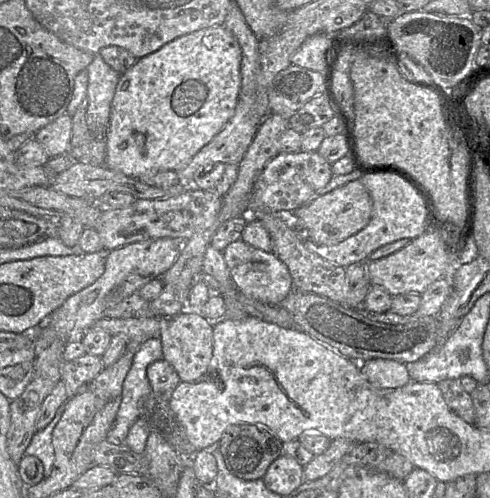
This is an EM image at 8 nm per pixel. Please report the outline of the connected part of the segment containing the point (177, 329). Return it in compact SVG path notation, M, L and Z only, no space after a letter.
M189 310L164 321L159 334L163 358L177 371L181 381L195 382L209 370L213 356L213 328L206 317Z

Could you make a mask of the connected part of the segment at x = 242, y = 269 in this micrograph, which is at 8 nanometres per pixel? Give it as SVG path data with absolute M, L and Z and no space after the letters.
M239 239L229 244L223 254L235 286L249 298L280 305L294 287L287 265L273 252L257 249Z

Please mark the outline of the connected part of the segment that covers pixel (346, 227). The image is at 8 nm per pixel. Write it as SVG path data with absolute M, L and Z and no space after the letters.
M360 180L351 181L331 192L314 197L292 213L293 227L300 228L306 239L317 245L335 245L362 230L370 221L373 204Z

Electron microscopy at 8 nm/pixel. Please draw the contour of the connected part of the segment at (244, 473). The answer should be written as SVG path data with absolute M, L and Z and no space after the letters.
M248 423L229 426L218 442L226 466L238 478L244 480L261 479L270 464L283 455L283 442L268 429Z

